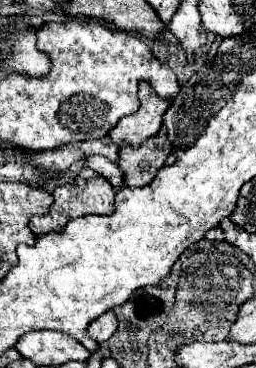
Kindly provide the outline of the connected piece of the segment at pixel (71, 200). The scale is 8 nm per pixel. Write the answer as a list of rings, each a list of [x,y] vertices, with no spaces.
[[[83,168],[71,184],[59,186],[53,192],[53,198],[55,198],[55,202],[51,204],[49,214],[47,216],[33,216],[31,222],[29,222],[29,228],[33,228],[33,234],[37,234],[37,236],[43,236],[43,234],[49,234],[49,232],[61,232],[67,222],[71,222],[79,216],[113,214],[113,210],[115,210],[115,206],[113,206],[113,198],[115,198],[113,186],[101,174],[97,174],[89,168]]]

